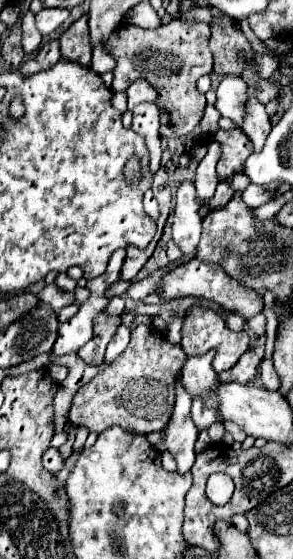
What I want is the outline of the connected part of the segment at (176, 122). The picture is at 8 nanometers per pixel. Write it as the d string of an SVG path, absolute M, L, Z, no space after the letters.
M171 20L169 24L163 24L155 30L143 30L139 26L133 24L121 24L107 40L107 52L117 60L117 66L113 70L115 80L113 80L113 90L115 92L125 92L135 80L147 80L159 94L157 98L157 108L161 113L169 114L169 122L167 125L161 125L160 134L165 138L181 138L187 136L195 130L195 126L201 122L203 118L203 110L205 110L205 94L201 94L197 90L197 80L203 74L209 74L213 70L213 58L211 52L207 48L207 40L209 40L209 24L203 22L189 22L189 20Z

